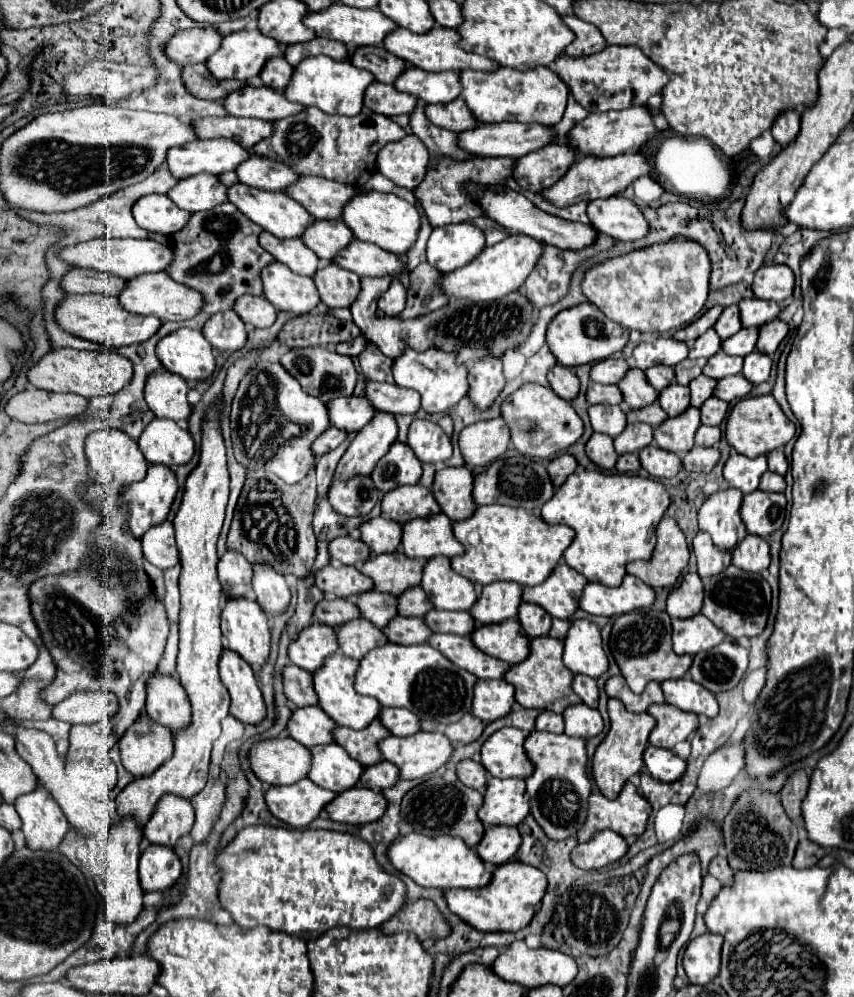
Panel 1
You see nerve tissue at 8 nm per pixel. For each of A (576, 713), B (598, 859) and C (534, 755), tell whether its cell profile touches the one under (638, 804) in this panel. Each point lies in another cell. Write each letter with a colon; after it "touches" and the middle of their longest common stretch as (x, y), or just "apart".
A: apart
B: touches (603, 829)
C: touches (586, 814)

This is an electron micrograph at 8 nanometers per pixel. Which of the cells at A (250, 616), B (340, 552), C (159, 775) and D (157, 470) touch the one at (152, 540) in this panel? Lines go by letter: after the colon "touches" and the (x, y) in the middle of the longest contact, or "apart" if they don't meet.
A: apart
B: apart
C: touches (175, 541)
D: touches (153, 525)

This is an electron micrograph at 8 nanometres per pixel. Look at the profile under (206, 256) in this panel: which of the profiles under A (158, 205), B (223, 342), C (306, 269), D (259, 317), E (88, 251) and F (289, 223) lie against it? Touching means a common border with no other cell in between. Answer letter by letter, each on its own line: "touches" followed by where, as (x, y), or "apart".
A: touches (182, 226)
B: touches (221, 311)
C: touches (263, 247)
D: touches (245, 293)
E: touches (171, 255)
F: touches (245, 215)

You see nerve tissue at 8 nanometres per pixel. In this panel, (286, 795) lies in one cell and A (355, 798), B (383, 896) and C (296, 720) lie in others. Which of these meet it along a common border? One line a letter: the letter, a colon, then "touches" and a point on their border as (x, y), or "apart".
A: touches (327, 803)
B: touches (294, 828)
C: apart

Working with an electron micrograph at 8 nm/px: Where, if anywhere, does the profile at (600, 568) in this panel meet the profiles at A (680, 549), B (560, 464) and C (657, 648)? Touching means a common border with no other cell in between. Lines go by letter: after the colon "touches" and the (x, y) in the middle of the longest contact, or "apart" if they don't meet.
A: touches (652, 550)
B: touches (564, 480)
C: apart

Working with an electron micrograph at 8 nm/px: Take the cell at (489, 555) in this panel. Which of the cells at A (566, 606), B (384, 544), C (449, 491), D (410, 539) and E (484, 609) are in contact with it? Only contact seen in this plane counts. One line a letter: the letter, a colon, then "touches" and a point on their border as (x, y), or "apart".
A: touches (545, 579)
B: apart
C: touches (467, 517)
D: touches (457, 540)
E: touches (502, 580)

